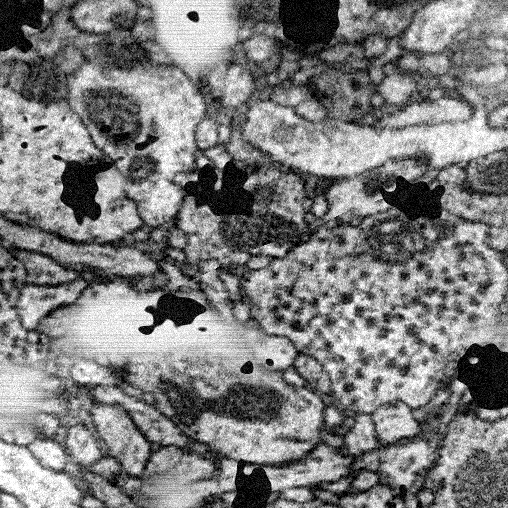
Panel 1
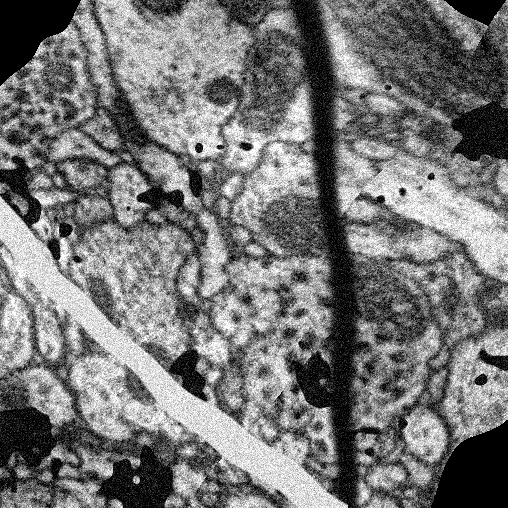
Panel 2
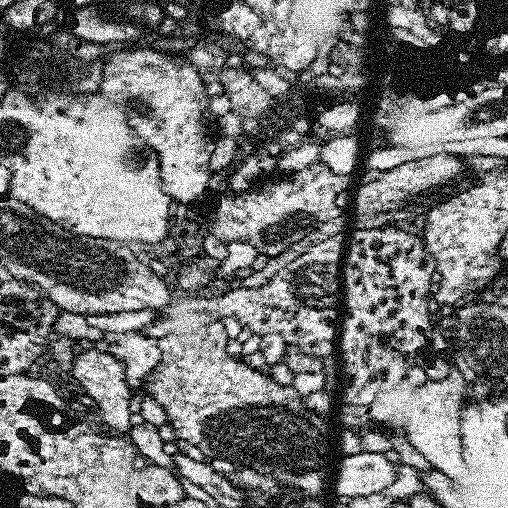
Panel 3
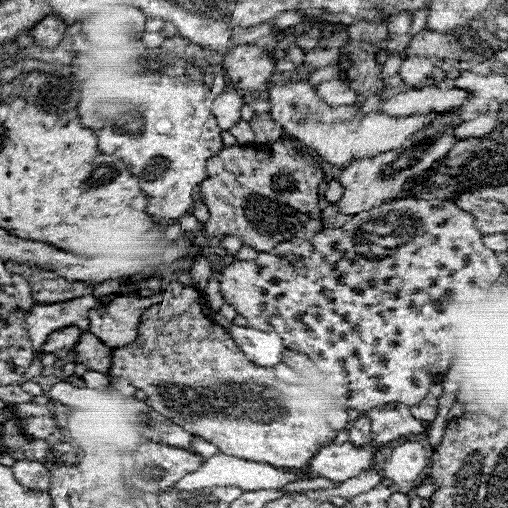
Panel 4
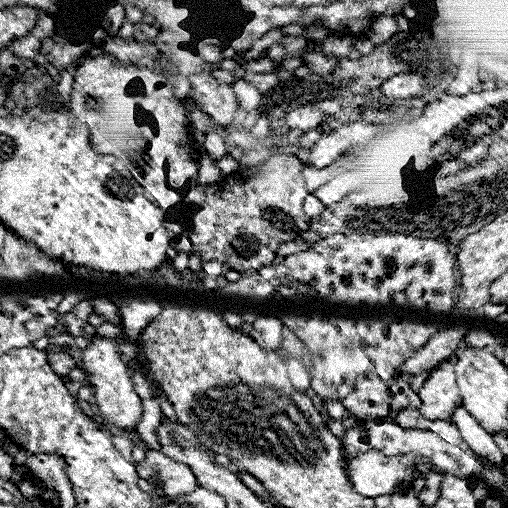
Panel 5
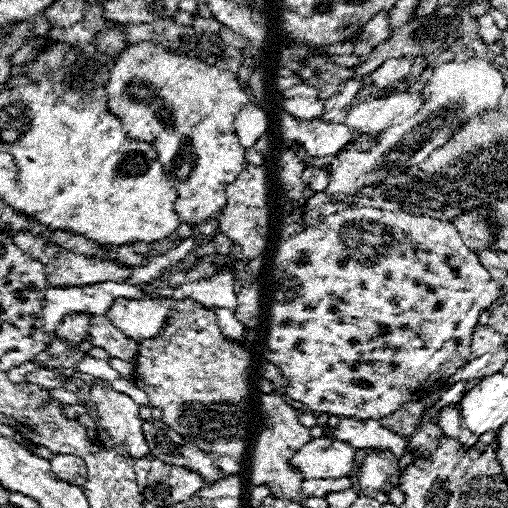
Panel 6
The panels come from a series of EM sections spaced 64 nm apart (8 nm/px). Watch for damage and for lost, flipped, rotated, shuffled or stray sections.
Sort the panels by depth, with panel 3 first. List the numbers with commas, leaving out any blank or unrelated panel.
3, 5, 6, 4, 1, 2

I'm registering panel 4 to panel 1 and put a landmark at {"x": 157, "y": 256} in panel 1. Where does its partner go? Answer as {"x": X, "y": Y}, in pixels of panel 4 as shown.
{"x": 167, "y": 256}

